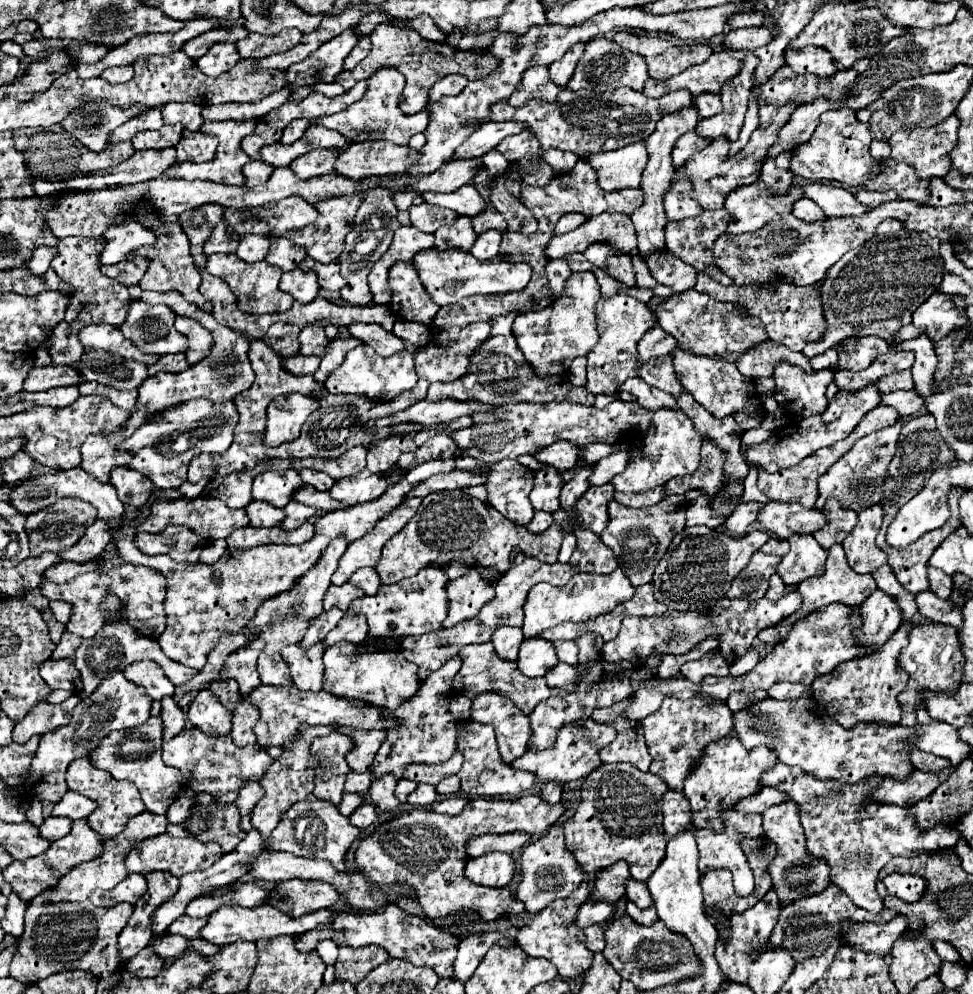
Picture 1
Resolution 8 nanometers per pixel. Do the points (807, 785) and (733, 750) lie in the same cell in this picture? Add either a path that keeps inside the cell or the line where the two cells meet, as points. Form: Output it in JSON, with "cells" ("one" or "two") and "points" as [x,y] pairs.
{"cells":"two","points":[[764,787],[764,775],[768,771],[772,771],[772,769],[776,767],[778,762]]}

